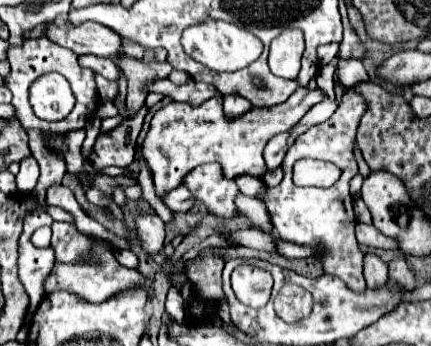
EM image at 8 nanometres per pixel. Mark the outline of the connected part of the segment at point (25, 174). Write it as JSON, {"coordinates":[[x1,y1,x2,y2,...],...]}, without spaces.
{"coordinates":[[26,157,19,163,20,170,16,175,16,186,20,193,30,193,36,187,40,175,38,161,34,157]]}

